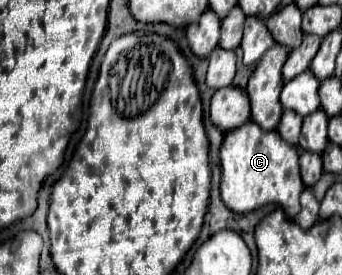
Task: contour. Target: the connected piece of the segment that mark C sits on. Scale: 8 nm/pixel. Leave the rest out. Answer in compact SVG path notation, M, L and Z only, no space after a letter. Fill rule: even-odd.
M255 122L243 124L233 132L225 134L221 146L221 200L231 212L245 214L265 204L277 204L283 208L289 220L299 214L299 196L303 182L297 164L299 150L289 146L277 130L261 130Z

